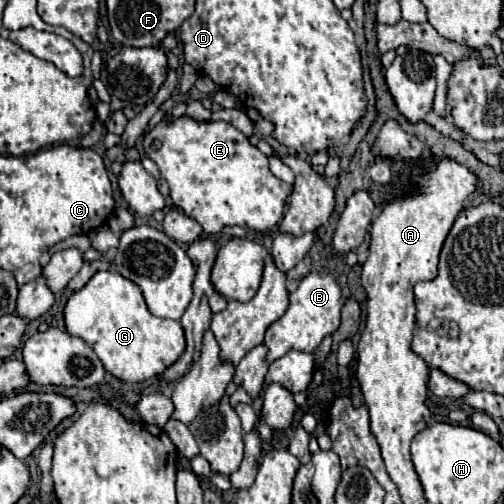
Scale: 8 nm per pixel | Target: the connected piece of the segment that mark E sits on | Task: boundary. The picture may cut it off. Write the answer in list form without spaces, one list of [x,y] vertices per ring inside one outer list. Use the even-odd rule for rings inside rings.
[[[165,117],[153,131],[145,135],[143,147],[145,147],[145,153],[157,163],[161,177],[169,183],[173,203],[181,207],[185,215],[199,221],[205,235],[217,235],[231,225],[239,225],[239,227],[247,227],[255,231],[269,231],[282,219],[285,199],[291,193],[289,185],[277,179],[269,171],[267,157],[257,147],[253,147],[249,139],[241,131],[237,131],[231,123],[225,123],[225,121],[199,123],[189,117],[179,117],[179,119]],[[155,139],[161,141],[159,149],[151,149]]]

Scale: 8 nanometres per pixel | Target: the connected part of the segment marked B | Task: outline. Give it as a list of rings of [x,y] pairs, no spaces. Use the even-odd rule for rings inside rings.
[[[309,273],[301,279],[299,287],[289,295],[289,309],[287,313],[275,321],[267,333],[265,333],[265,345],[269,347],[267,361],[275,361],[281,355],[297,349],[311,353],[327,335],[333,335],[339,329],[341,321],[341,287],[337,285],[335,277],[331,273]]]

